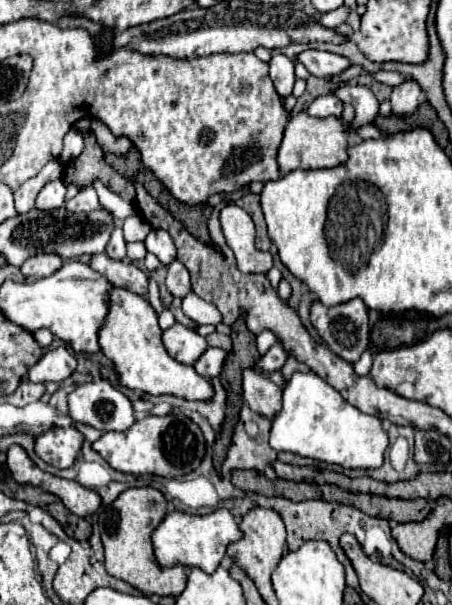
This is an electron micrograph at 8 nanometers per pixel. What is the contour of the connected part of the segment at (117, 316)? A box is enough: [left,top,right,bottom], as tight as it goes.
[98,286,212,400]

